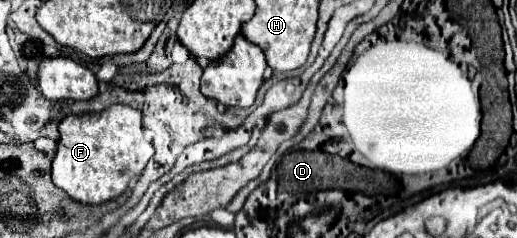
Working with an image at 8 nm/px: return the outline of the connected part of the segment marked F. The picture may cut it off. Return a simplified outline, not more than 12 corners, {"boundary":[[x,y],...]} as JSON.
{"boundary":[[125,105],[67,115],[53,183],[101,205],[155,149]]}

